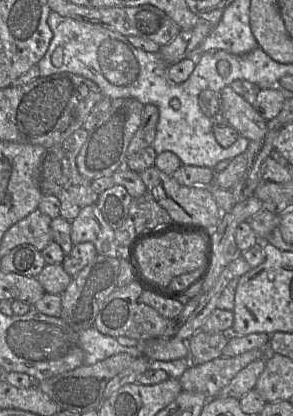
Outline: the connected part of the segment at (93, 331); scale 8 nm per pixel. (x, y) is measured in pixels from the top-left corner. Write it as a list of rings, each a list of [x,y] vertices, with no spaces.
[[[94,326],[79,334],[79,345],[84,352],[84,364],[93,365],[119,353],[126,353],[135,358],[143,355],[143,343],[139,342],[135,347],[125,347],[118,343],[117,339],[99,332]]]

